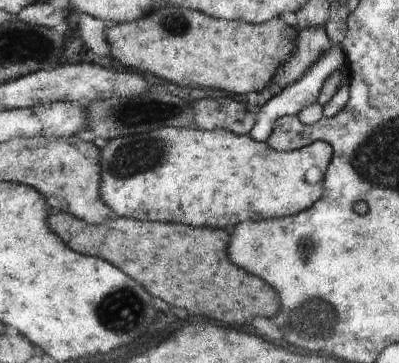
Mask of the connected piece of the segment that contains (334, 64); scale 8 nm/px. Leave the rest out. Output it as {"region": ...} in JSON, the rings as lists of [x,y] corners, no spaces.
{"region":[[[331,43],[331,50],[328,51],[303,77],[302,80],[296,81],[292,86],[286,87],[282,92],[279,92],[277,96],[271,98],[264,106],[261,106],[260,113],[256,116],[255,125],[252,127],[250,136],[260,140],[260,142],[266,143],[268,137],[271,136],[271,132],[274,130],[275,122],[284,115],[297,114],[307,106],[316,102],[324,82],[338,70],[342,70],[346,67],[346,54],[342,50],[340,45],[334,45]]]}

